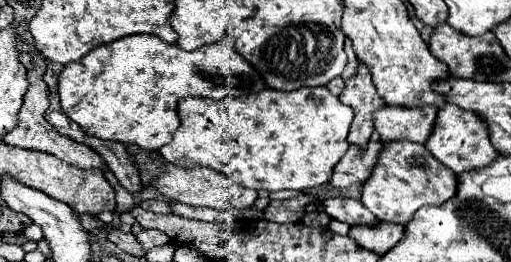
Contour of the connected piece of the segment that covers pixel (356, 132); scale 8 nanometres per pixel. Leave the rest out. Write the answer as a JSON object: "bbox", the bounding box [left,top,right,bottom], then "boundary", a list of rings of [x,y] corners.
{"bbox":[338,63,384,149],"boundary":[[[364,63],[358,65],[358,71],[354,77],[344,81],[344,89],[338,95],[338,99],[344,105],[354,109],[354,121],[350,125],[348,141],[364,149],[374,131],[372,113],[384,105],[382,97],[376,93],[376,87],[372,85],[370,69]]]}

